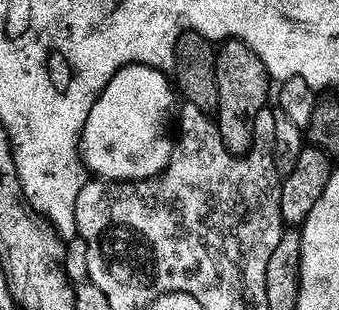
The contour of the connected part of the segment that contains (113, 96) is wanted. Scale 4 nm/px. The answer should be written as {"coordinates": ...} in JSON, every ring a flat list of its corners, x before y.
{"coordinates":[[124,65,107,82,103,91,95,99,91,111,87,115,87,123,83,123,81,132,81,147,79,154,81,164,94,178,107,181,145,181,162,173,173,154,175,144,174,134,169,134,169,120,174,120,175,85,169,81,160,69,152,69,150,65]]}

